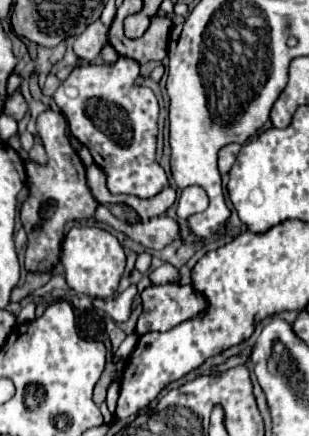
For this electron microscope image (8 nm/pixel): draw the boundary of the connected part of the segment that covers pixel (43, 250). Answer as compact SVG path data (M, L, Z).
M45 110L37 116L37 132L47 150L49 162L45 166L37 162L27 162L27 184L29 198L21 208L21 222L27 230L27 252L25 252L25 268L29 272L49 272L61 254L63 226L69 220L89 220L99 202L93 198L87 182L85 182L85 166L77 152L71 148L67 138L67 122L61 112Z

